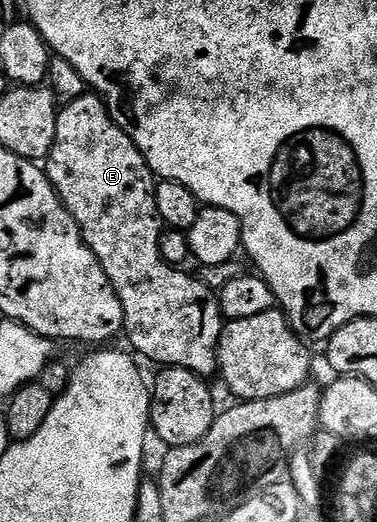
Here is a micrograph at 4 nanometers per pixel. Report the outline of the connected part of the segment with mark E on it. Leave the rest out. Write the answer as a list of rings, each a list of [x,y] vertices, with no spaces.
[[[85,92],[72,103],[59,107],[54,148],[46,159],[46,173],[56,189],[56,195],[64,201],[64,207],[80,225],[84,243],[92,249],[98,264],[116,290],[124,313],[123,333],[128,334],[128,342],[133,346],[131,349],[141,359],[144,357],[157,362],[157,367],[177,366],[205,380],[211,379],[211,374],[215,375],[218,370],[216,349],[226,321],[220,312],[217,291],[211,290],[195,273],[187,274],[187,269],[171,266],[162,260],[162,223],[156,207],[157,179],[134,140],[130,140],[130,136],[126,136],[126,132],[114,124],[108,106],[99,94]]]

